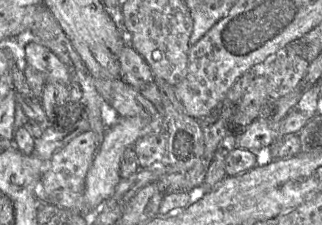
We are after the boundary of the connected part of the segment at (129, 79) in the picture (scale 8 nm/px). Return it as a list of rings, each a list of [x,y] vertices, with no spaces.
[[[124,45],[119,53],[120,79],[137,91],[153,82],[154,74],[145,61],[131,46]]]

